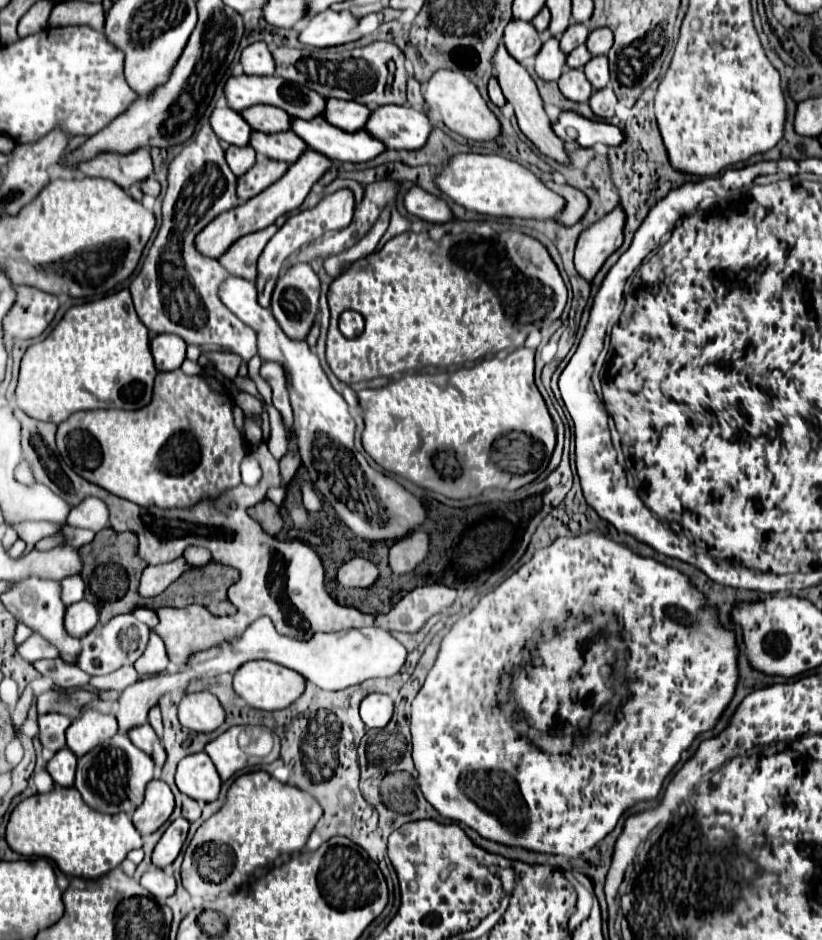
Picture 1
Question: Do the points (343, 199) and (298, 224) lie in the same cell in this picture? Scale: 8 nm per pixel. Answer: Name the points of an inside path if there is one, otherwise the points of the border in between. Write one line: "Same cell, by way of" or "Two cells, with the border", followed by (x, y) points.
Same cell, by way of (301, 220)

